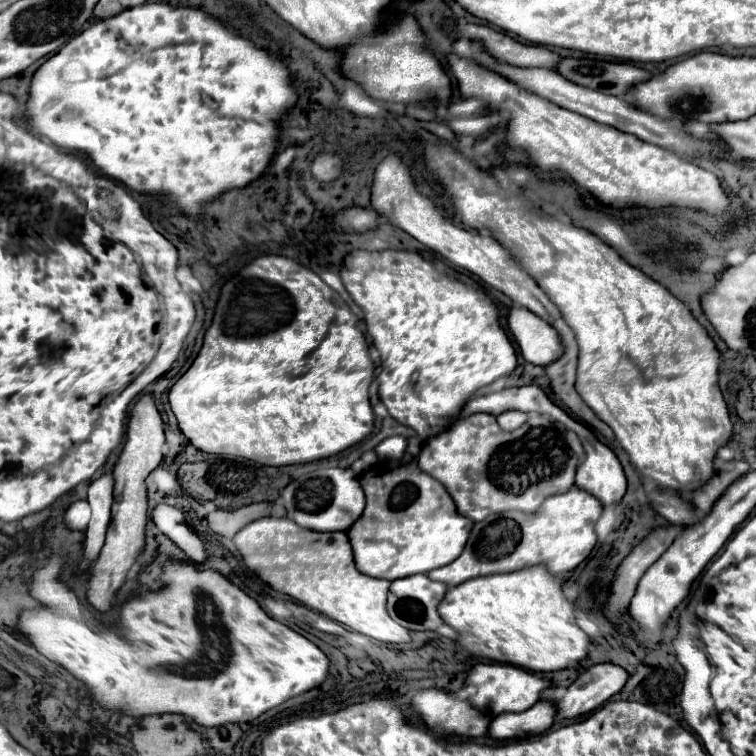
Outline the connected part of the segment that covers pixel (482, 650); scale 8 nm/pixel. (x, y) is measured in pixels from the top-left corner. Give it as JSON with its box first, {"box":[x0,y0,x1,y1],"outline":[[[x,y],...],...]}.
{"box":[440,565,590,673],"outline":[[[532,565],[512,573],[482,575],[470,581],[450,587],[444,603],[440,605],[442,619],[452,625],[460,635],[458,643],[474,657],[486,657],[500,663],[512,663],[536,673],[548,673],[566,669],[574,661],[582,661],[588,655],[590,637],[576,625],[576,605],[562,591],[560,577],[552,575],[544,565]]]}

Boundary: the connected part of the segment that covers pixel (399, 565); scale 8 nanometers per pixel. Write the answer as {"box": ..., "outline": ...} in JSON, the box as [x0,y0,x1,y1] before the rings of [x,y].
{"box":[348,437,474,581],"outline":[[[410,437],[400,461],[382,463],[360,477],[366,493],[366,509],[348,529],[360,573],[388,581],[428,573],[452,563],[470,537],[474,521],[462,517],[446,487],[418,467],[420,449],[422,439]]]}

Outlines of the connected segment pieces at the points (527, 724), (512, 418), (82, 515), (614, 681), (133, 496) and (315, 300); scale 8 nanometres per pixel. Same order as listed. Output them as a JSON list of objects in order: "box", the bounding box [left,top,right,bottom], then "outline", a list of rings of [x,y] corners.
[{"box":[488,701,556,739],"outline":[[[538,701],[520,713],[500,713],[492,719],[488,733],[494,739],[528,739],[540,735],[552,727],[556,719],[556,703]]]},{"box":[498,411,528,431],"outline":[[[506,411],[506,413],[498,415],[498,423],[500,423],[506,431],[512,431],[512,429],[520,427],[526,419],[528,419],[528,415],[522,413],[522,411]]]},{"box":[66,501,91,531],"outline":[[[76,501],[70,505],[66,511],[66,525],[72,530],[85,531],[91,517],[90,505],[88,501]]]},{"box":[558,663,628,717],"outline":[[[600,663],[586,669],[570,687],[562,701],[558,701],[558,717],[578,717],[598,709],[614,697],[628,681],[628,671],[614,663]]]},{"box":[88,395,164,613],"outline":[[[142,395],[140,401],[134,405],[128,421],[126,443],[114,467],[114,505],[112,505],[112,521],[106,535],[106,543],[100,551],[98,561],[92,567],[90,581],[88,581],[88,601],[90,605],[100,611],[108,613],[114,609],[116,593],[122,587],[128,569],[136,561],[136,557],[144,549],[144,535],[148,523],[148,489],[146,477],[162,463],[162,445],[164,445],[164,429],[160,413],[150,395]]]},{"box":[168,255,374,467],"outline":[[[262,255],[250,261],[246,267],[242,267],[238,275],[234,275],[234,279],[228,279],[222,285],[212,325],[206,329],[206,335],[204,335],[204,345],[198,357],[194,359],[192,367],[170,389],[168,403],[170,403],[172,413],[178,419],[180,431],[200,451],[220,455],[223,459],[250,459],[273,467],[310,463],[310,461],[332,457],[356,445],[366,435],[370,435],[374,427],[374,413],[372,413],[372,405],[368,397],[372,375],[374,375],[374,363],[368,353],[368,343],[362,331],[358,329],[358,317],[344,303],[344,299],[334,289],[330,289],[312,269],[300,265],[298,261],[290,257],[282,257],[282,255]]]}]

